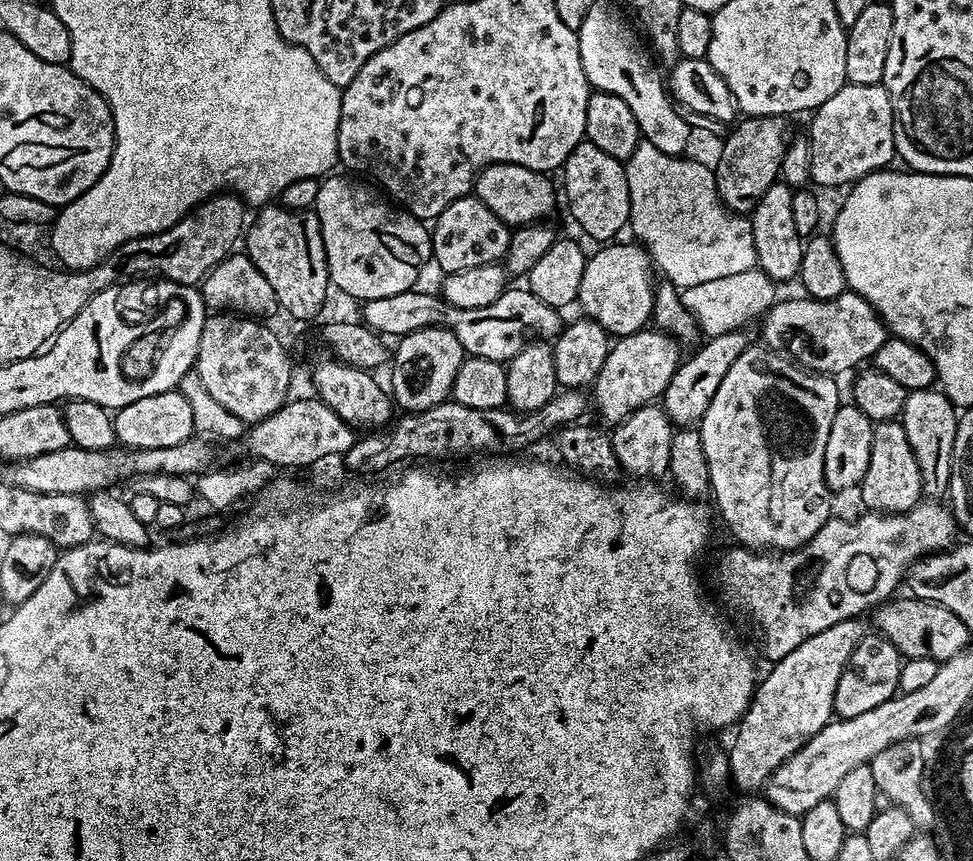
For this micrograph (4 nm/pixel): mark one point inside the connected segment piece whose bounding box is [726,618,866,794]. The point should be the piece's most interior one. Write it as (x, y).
(795, 701)

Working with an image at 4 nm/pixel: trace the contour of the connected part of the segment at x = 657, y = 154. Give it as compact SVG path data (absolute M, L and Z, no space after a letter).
M642 142L624 164L624 173L630 190L630 232L648 249L653 265L659 275L660 272L664 275L661 277L667 283L683 290L757 267L752 221L747 215L729 212L724 207L716 193L716 174L713 169L683 155L668 156L657 146Z

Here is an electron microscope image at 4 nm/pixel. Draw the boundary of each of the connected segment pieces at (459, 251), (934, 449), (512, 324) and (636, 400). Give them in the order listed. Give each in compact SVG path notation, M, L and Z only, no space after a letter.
M472 194L458 198L450 206L446 206L446 210L442 210L442 214L436 217L430 231L431 259L436 260L437 266L444 274L503 261L512 241L509 225L503 224L492 210Z
M935 387L913 388L904 399L902 423L906 430L906 438L918 462L918 470L924 483L923 495L932 502L943 501L948 495L957 419L957 405Z
M509 286L498 298L498 302L490 302L490 306L482 306L474 310L453 308L439 295L431 296L428 292L413 290L394 294L390 298L369 300L363 305L363 323L374 332L385 337L401 338L412 331L422 330L426 327L443 326L453 332L455 338L464 347L469 357L480 356L482 359L507 362L513 360L529 342L539 338L548 342L560 335L562 323L561 313L555 308L546 306L538 297L529 292L527 287Z
M641 330L619 337L609 347L606 362L602 362L602 370L596 375L595 384L591 385L590 396L594 401L594 408L596 406L600 411L602 419L609 420L609 425L615 426L634 410L659 401L666 386L670 386L670 378L674 378L682 363L681 345L673 340L669 333L648 331Z

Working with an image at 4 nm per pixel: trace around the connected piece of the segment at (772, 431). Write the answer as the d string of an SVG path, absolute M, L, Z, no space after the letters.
M750 346L726 370L726 378L722 378L718 385L718 391L714 393L714 398L710 398L710 406L706 406L706 414L698 422L700 431L702 450L705 451L706 464L709 466L709 482L711 484L711 495L716 495L716 504L720 507L720 516L728 523L728 528L732 531L732 536L737 545L749 550L791 550L803 548L818 530L828 520L833 519L832 512L833 493L824 481L824 459L826 458L826 438L830 438L830 425L834 422L834 414L840 409L842 397L840 388L835 384L833 377L828 374L809 372L808 369L800 367L787 355L773 350L767 346Z

